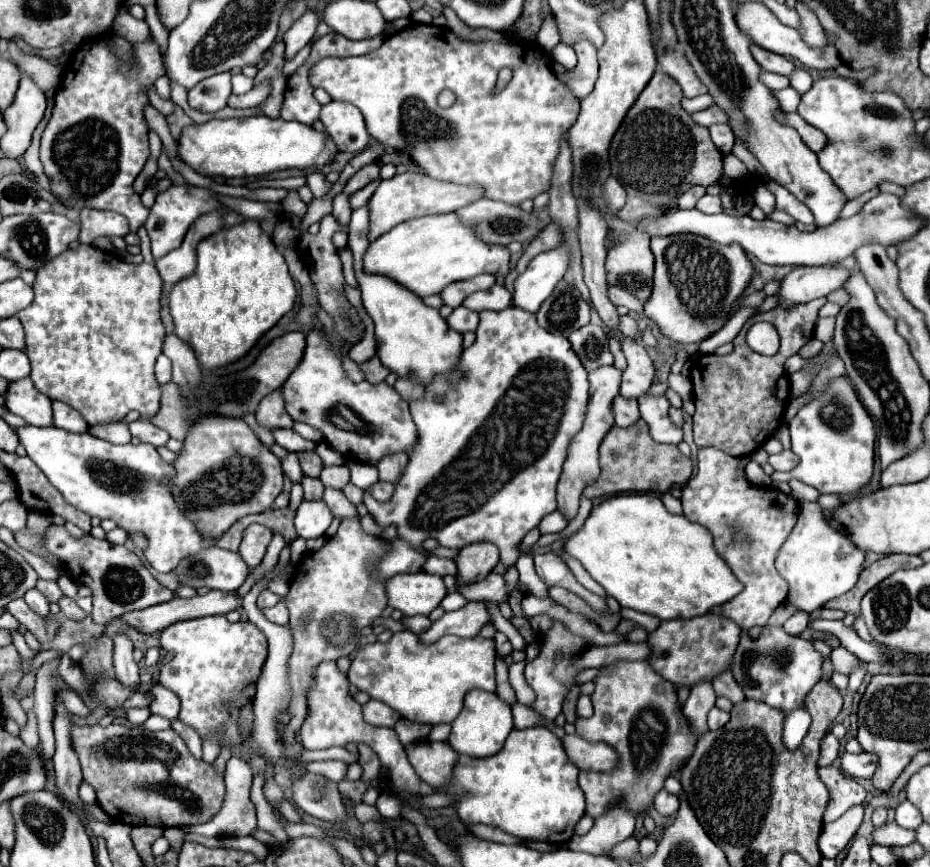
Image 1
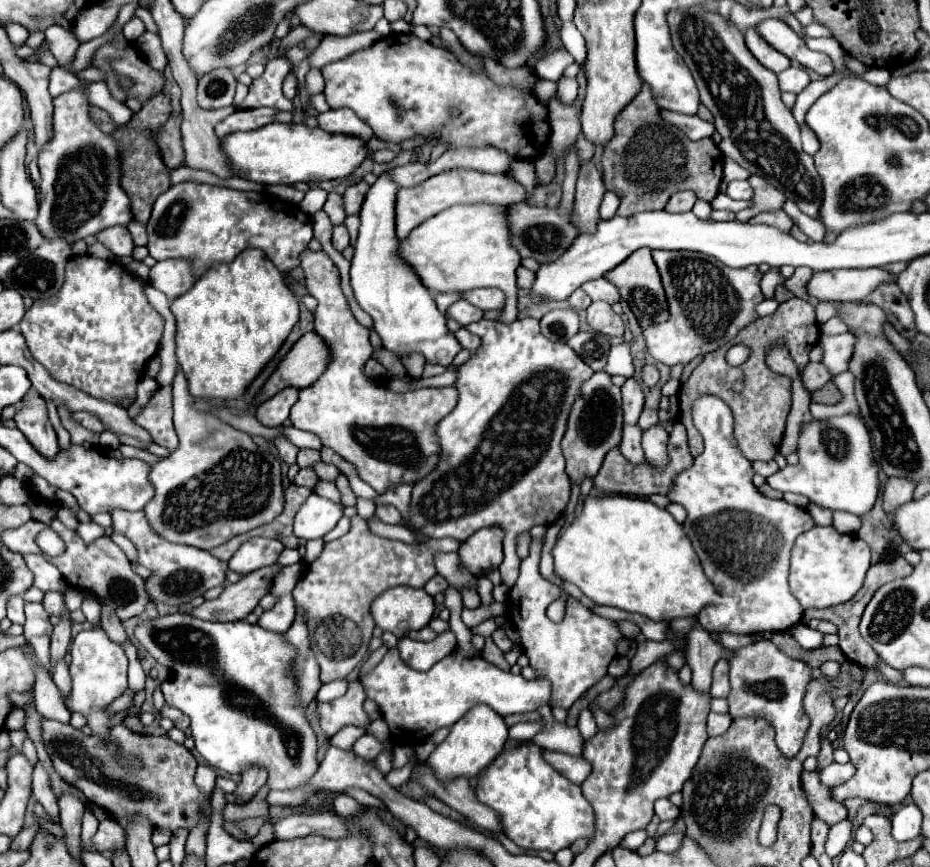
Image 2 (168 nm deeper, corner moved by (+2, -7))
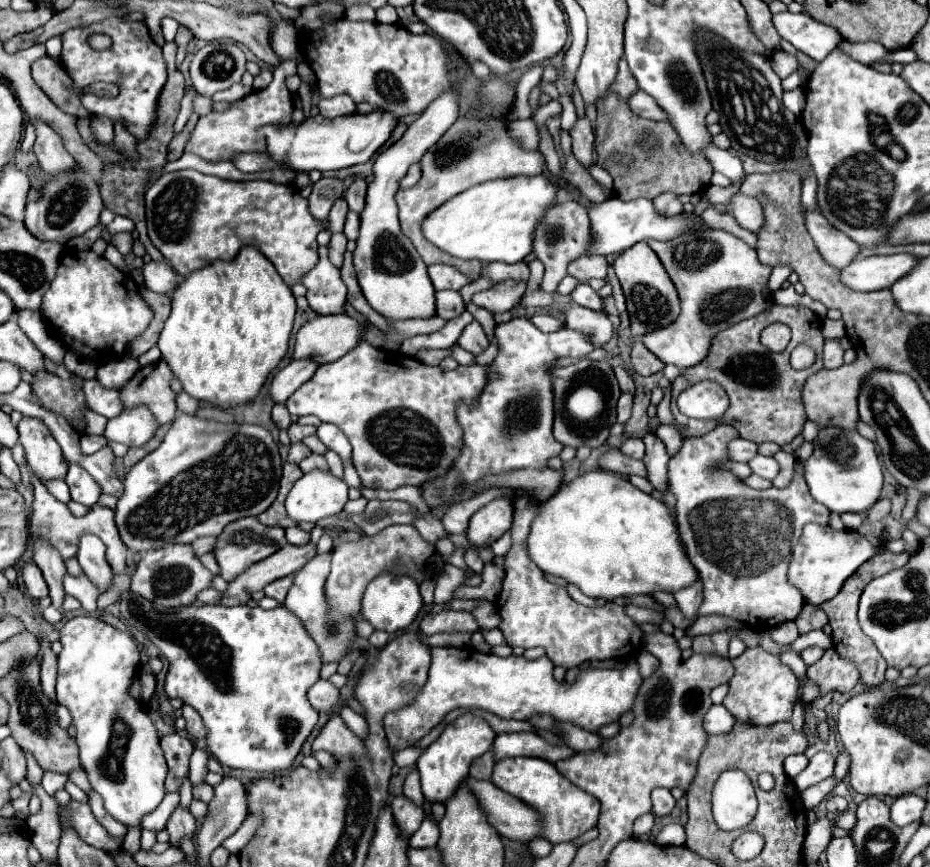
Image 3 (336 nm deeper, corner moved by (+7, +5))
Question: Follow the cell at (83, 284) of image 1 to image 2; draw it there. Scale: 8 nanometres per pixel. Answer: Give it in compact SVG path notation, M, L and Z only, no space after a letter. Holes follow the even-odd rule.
M88 254L74 256L66 264L62 288L50 298L34 300L18 328L24 334L32 356L50 372L54 380L70 384L98 400L128 408L136 400L136 384L144 376L148 358L158 352L164 328L164 318L148 302L144 286L146 282L142 278L130 274L116 260L98 260Z

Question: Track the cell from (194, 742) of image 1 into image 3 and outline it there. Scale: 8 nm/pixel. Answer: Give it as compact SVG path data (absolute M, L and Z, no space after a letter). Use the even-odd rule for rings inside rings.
M183 706L183 718L187 720L187 732L193 736L193 738L205 738L209 734L207 726L203 724L201 716L197 714L197 710L193 710L191 706Z

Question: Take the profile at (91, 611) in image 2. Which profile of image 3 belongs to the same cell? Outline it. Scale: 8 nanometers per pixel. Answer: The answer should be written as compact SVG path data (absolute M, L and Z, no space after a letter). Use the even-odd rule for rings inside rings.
M89 614L67 620L59 634L63 650L57 656L57 702L71 712L73 726L77 728L81 766L87 772L91 788L101 794L105 810L125 826L139 826L141 818L161 804L167 778L167 762L159 744L159 732L143 704L129 694L129 686L141 662L139 648L129 632L121 632Z

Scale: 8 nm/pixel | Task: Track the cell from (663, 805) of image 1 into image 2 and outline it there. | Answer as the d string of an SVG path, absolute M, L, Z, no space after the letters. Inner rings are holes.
M660 798L656 804L654 804L654 812L660 820L676 820L680 816L680 808L674 806L668 798Z

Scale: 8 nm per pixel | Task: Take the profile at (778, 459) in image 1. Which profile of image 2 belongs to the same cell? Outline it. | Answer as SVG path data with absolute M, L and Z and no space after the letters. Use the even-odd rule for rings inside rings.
M770 460L770 462L752 462L752 468L754 468L756 474L760 474L760 476L764 476L764 478L768 478L768 476L772 476L774 472L780 470L774 460Z

